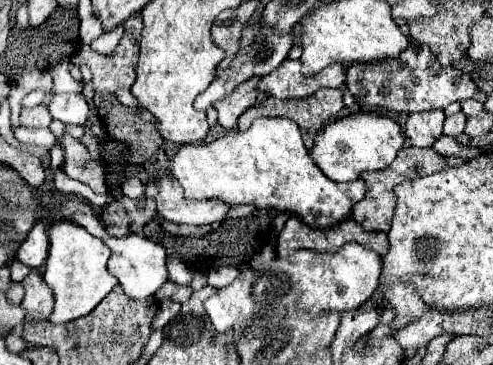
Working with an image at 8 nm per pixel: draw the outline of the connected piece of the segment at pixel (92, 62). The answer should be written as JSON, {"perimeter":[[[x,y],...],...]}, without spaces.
{"perimeter":[[[134,16],[124,22],[124,38],[110,56],[96,54],[90,46],[82,46],[70,60],[74,64],[86,64],[92,70],[94,92],[112,94],[116,88],[130,88],[136,78],[138,42],[142,32],[142,18]]]}

